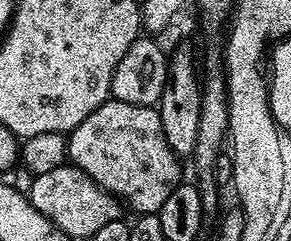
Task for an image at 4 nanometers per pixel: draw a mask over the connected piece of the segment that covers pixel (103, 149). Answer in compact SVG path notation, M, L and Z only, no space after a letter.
M110 98L68 134L68 160L141 215L155 215L182 182L180 158L171 151L154 106L137 106Z

